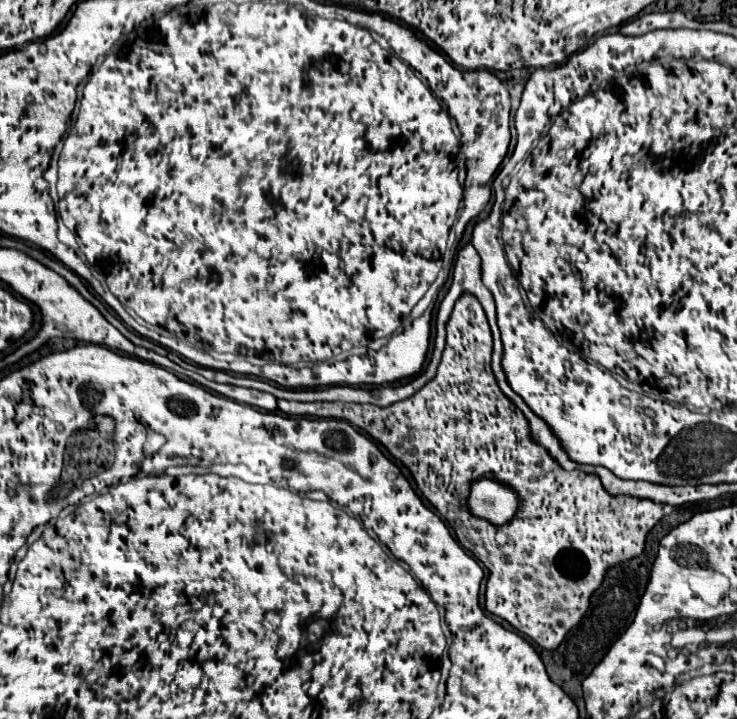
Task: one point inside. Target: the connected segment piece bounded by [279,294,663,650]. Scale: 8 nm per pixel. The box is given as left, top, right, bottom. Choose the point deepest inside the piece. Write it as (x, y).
(543, 567)

